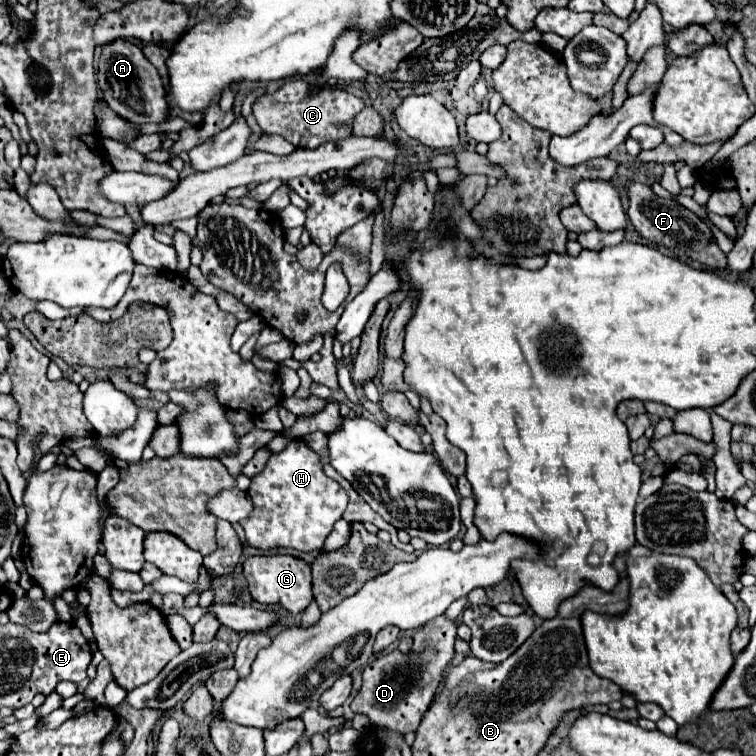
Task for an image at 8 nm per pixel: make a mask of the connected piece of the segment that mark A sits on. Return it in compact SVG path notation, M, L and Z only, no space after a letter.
M114 40L102 48L98 58L98 88L102 92L102 100L122 118L144 124L144 122L162 122L164 116L164 88L158 70L148 62L142 54L142 48L128 40Z

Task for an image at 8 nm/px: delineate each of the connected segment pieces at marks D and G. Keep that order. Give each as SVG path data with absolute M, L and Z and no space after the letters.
M444 616L430 620L420 632L414 634L414 646L410 656L404 656L400 650L394 650L386 656L380 656L364 668L362 688L358 696L352 700L350 708L354 712L366 714L372 726L384 726L388 730L396 730L402 734L416 730L432 702L444 666L454 656L454 640L456 622Z
M272 554L272 556L250 556L244 564L244 580L248 590L256 602L274 604L278 608L286 608L292 614L302 612L312 602L312 574L310 566L296 556L290 554Z

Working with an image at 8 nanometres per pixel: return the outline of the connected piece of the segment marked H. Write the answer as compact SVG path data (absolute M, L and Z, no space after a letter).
M290 440L282 452L274 454L264 472L252 478L248 494L254 502L254 512L240 524L248 544L260 550L278 546L302 552L320 550L326 536L332 532L334 522L342 518L348 506L346 490L336 480L324 476L320 456L302 440Z

